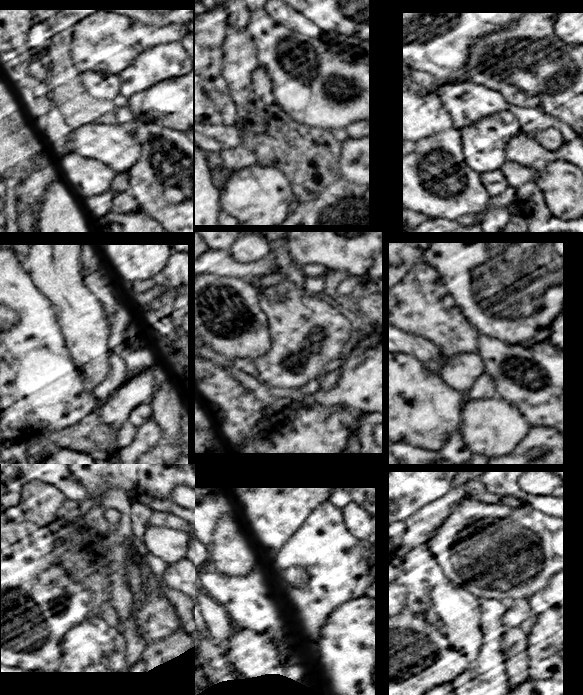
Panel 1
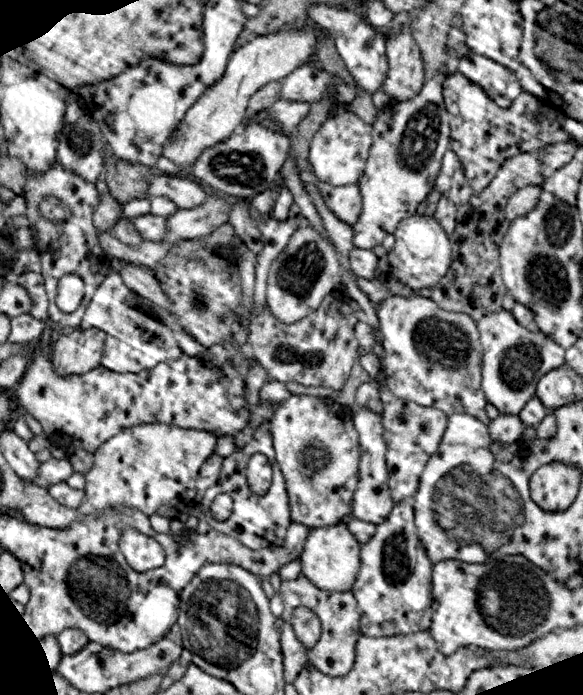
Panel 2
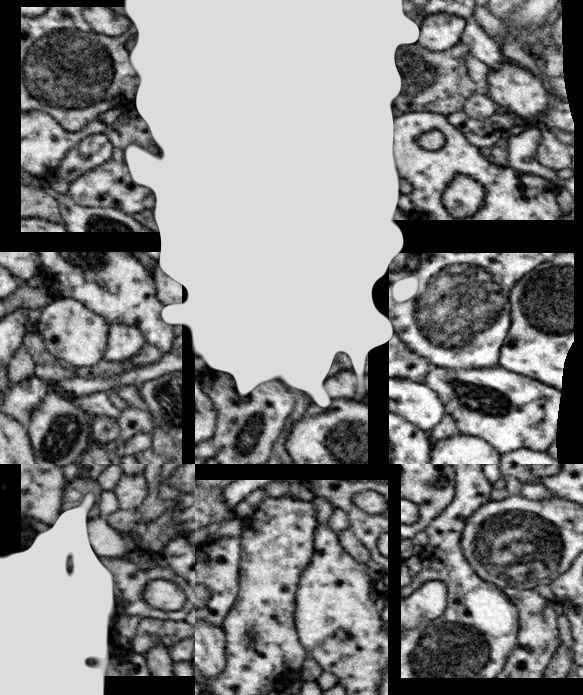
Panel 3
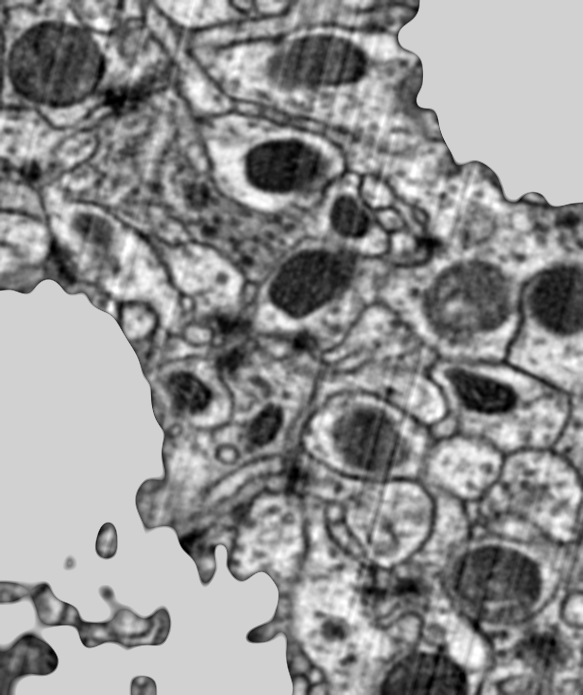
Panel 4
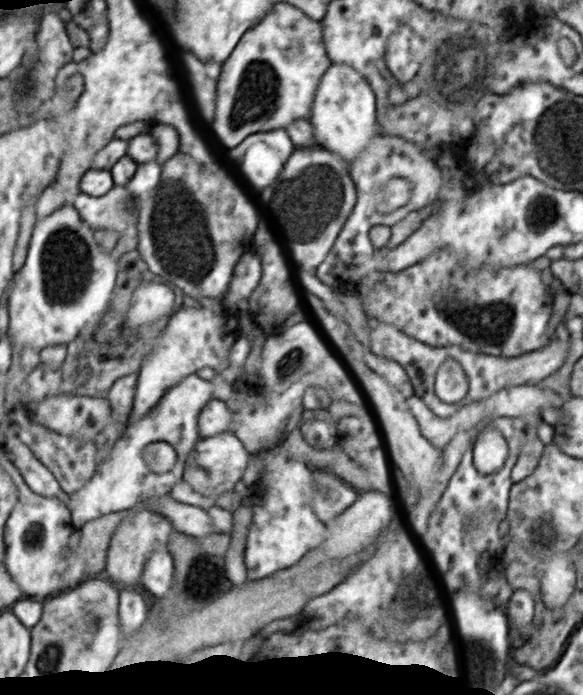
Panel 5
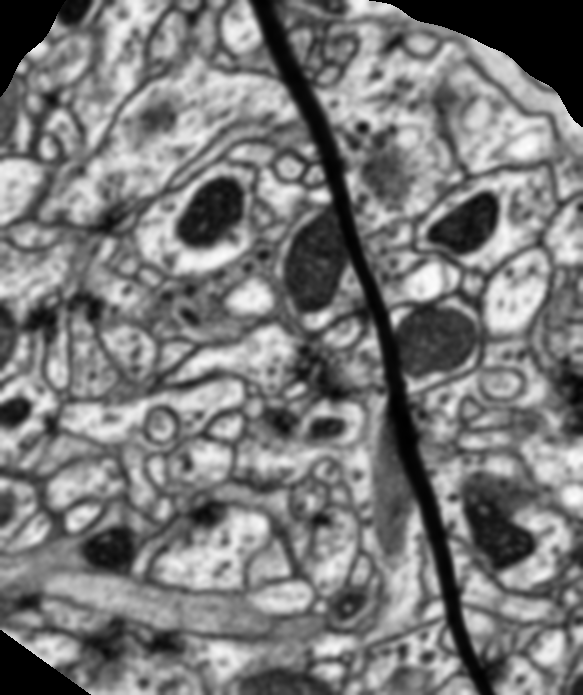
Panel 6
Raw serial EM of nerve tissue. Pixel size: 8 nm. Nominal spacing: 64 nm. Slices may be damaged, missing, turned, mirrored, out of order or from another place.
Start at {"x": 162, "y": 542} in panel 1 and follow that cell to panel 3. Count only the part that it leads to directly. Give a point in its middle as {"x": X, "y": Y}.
{"x": 160, "y": 664}

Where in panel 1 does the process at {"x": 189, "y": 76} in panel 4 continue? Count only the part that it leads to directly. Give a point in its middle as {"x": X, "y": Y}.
{"x": 280, "y": 12}

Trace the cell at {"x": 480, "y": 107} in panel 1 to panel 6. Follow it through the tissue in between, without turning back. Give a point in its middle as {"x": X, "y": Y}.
{"x": 372, "y": 137}

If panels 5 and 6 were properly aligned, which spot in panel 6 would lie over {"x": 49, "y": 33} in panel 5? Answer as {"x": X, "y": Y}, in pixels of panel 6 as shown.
{"x": 298, "y": 40}

